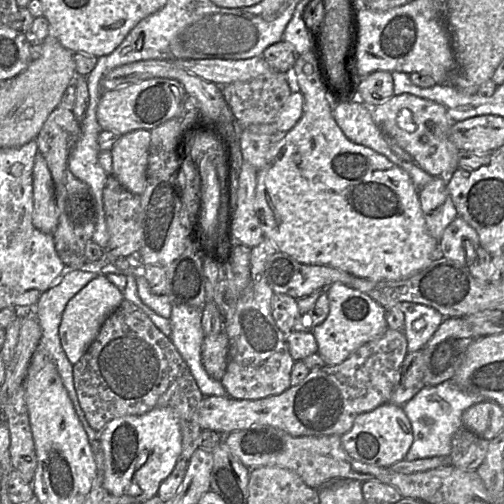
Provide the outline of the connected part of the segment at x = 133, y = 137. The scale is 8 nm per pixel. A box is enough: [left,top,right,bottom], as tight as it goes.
[111,129,150,195]

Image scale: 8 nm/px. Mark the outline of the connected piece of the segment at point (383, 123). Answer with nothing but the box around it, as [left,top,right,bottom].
[372,93,459,177]

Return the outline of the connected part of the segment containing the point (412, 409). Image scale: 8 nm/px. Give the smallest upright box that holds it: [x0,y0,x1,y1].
[402,380,485,461]

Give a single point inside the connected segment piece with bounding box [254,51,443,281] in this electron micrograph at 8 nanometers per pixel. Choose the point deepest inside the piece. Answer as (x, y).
(322, 199)

